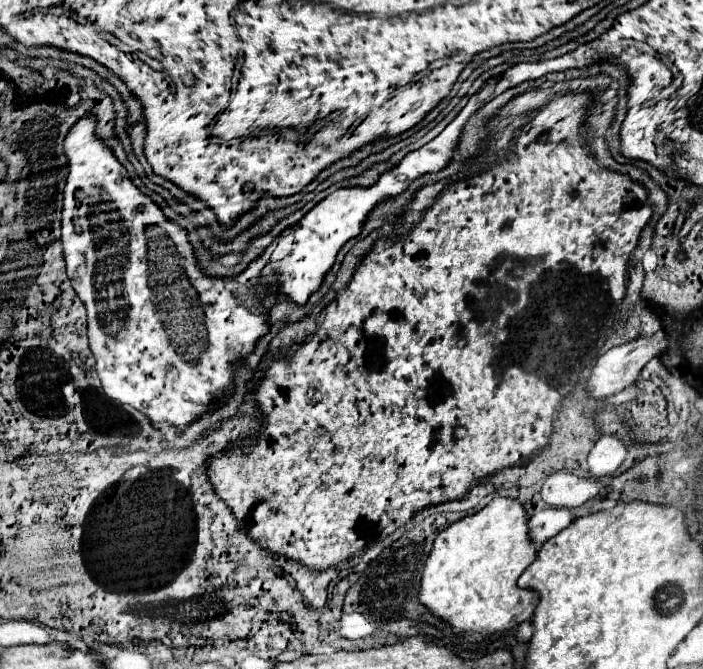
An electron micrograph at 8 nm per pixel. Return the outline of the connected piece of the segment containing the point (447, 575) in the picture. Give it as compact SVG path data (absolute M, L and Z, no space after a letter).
M497 496L477 514L465 516L437 534L433 550L421 574L421 592L417 600L421 600L421 606L425 606L433 616L447 622L453 628L455 636L463 634L465 640L469 640L471 644L479 644L483 638L513 630L515 626L531 618L539 598L535 592L519 588L517 578L535 560L535 556L537 550L535 544L529 540L527 516L523 506L517 500Z

